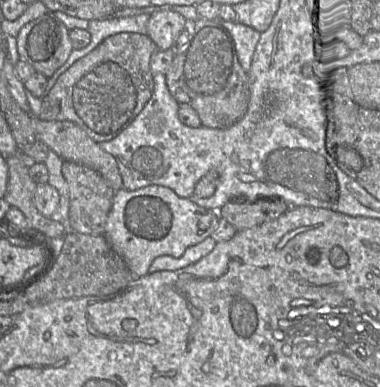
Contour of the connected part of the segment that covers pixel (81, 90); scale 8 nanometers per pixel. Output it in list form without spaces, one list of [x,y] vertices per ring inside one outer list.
[[[122,32],[109,36],[60,76],[51,91],[42,98],[42,109],[38,118],[44,121],[76,123],[97,143],[114,139],[136,119],[152,97],[154,78],[151,57],[158,50],[147,34]]]

